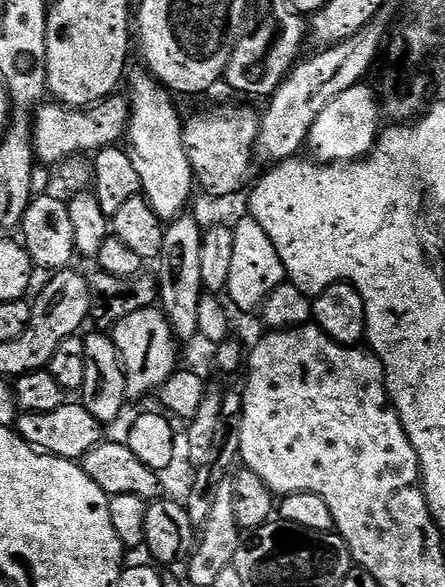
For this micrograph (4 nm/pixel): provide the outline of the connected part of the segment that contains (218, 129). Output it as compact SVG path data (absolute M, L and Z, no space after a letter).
M223 108L220 112L203 112L200 116L193 117L191 121L188 119L184 123L185 150L195 175L195 183L200 189L203 187L211 196L231 196L234 192L241 191L243 187L244 189L248 187L252 179L251 171L255 168L254 162L251 161L251 152L253 156L257 148L260 119L260 113L254 112L251 108Z

